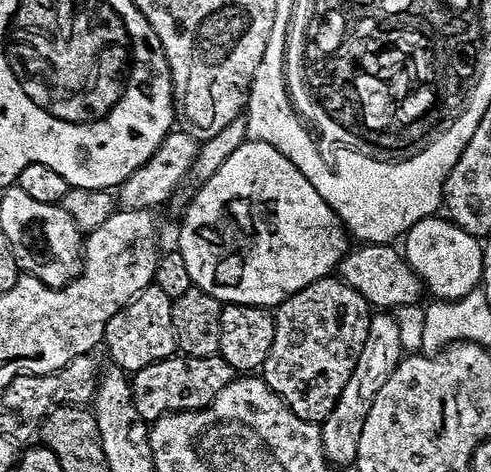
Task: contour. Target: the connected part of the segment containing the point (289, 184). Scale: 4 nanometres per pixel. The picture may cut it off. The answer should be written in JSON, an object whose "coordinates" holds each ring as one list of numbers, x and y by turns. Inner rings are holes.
{"coordinates":[[245,140,226,156,231,162,243,162,243,166,251,166,251,182,255,182,255,198,271,198,271,236,253,238,253,250,221,250,217,256,213,248,213,240,209,236,201,238,197,232,177,232,179,254,183,270,191,270,187,275,188,281,198,287,203,284,203,290,215,297,217,294,263,294,263,282,313,282,332,273,350,247,350,239,346,228,340,222,339,216,329,206,311,182,290,162,275,146,260,140]]}

